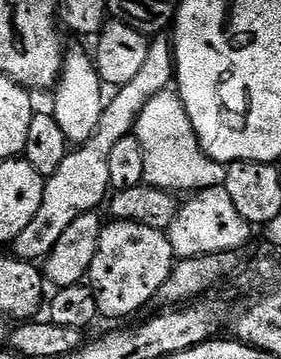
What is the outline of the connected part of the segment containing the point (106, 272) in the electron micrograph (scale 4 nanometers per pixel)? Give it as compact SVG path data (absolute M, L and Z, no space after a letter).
M112 220L110 224L104 224L100 231L99 250L91 263L89 284L97 299L100 318L131 317L155 301L177 258L164 230L145 227L136 221Z

